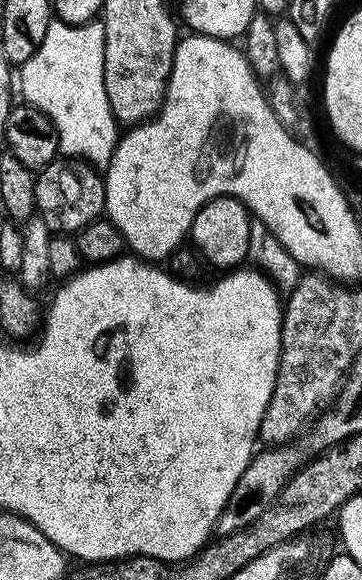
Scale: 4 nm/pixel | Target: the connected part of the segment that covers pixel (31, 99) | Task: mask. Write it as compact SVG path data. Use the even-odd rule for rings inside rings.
M54 20L50 28L46 28L46 40L42 40L38 52L34 52L34 56L23 62L18 70L19 93L20 90L24 93L23 101L27 105L42 108L42 112L50 116L60 141L59 153L72 160L83 160L97 168L107 167L118 141L118 123L112 115L110 100L106 100L103 37L103 21L93 20L85 22L83 26L72 26L69 22Z

